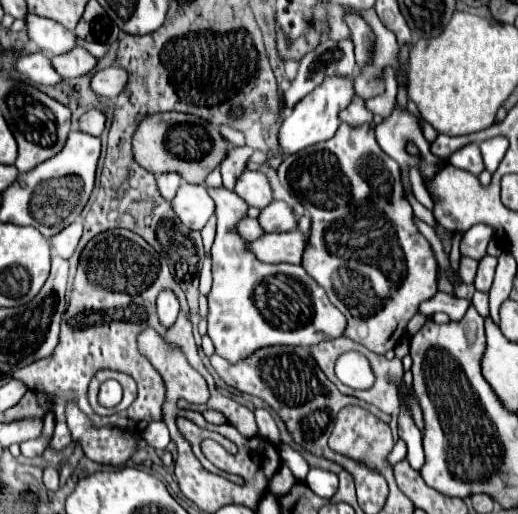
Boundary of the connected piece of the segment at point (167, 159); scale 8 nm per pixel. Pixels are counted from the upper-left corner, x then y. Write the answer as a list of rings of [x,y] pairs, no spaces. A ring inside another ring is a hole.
[[[156,113],[144,117],[134,135],[132,135],[132,153],[136,157],[136,163],[144,167],[146,171],[152,171],[154,175],[174,171],[184,181],[202,185],[206,175],[220,165],[220,161],[226,157],[228,145],[218,133],[216,127],[210,127],[204,123],[204,119],[198,119],[188,113]]]

